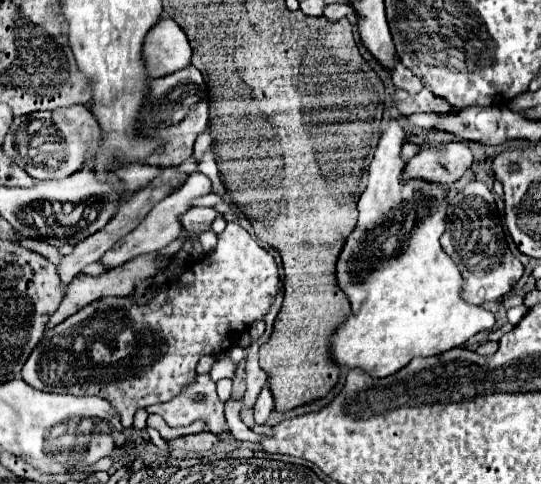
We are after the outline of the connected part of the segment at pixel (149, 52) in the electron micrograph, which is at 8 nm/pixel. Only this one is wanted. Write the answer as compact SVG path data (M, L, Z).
M170 17L158 21L148 31L144 43L144 59L152 79L188 67L190 57L192 57L192 47L188 39L182 33L180 25Z

